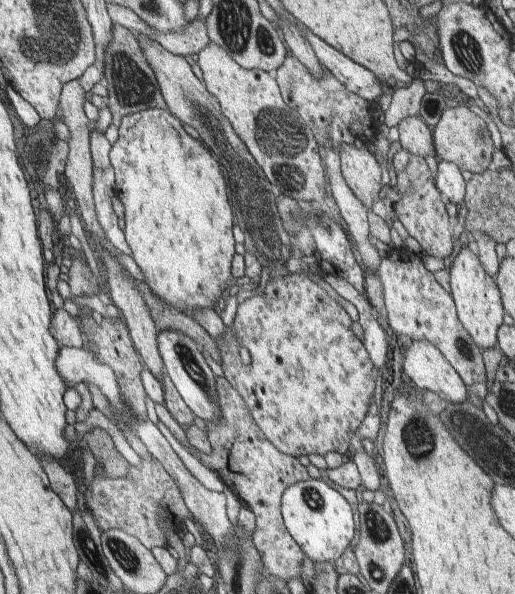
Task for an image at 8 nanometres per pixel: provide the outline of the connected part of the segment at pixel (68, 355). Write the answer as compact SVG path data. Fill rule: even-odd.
M89 343L84 348L59 348L55 366L68 385L94 383L107 397L112 409L116 409L118 413L123 410L121 391L114 370L96 359Z

